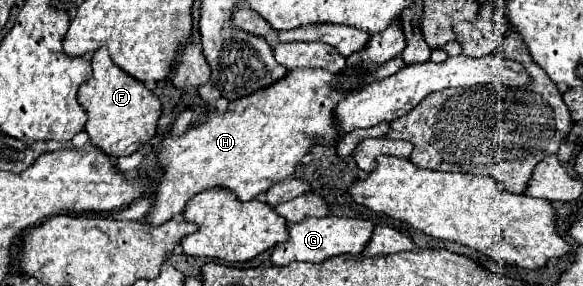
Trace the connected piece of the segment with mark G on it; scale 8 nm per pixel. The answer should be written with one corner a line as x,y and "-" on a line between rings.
327,215
327,217
309,217
303,219
295,225
289,225
289,239
285,243
275,245
273,253
271,253
271,265
275,267
283,267
289,265
293,261
309,261
309,263
321,263
329,257
335,255
359,255
363,251
363,247
367,245
367,241
373,235
373,223
367,219
351,219
351,217
335,217
335,215

